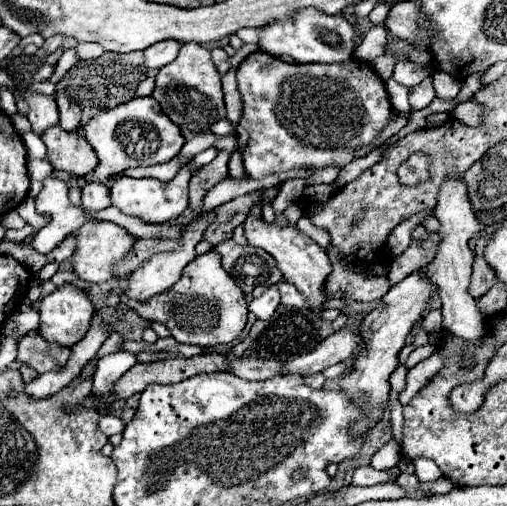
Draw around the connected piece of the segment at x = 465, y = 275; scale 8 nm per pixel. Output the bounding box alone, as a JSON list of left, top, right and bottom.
[430,179,486,341]

